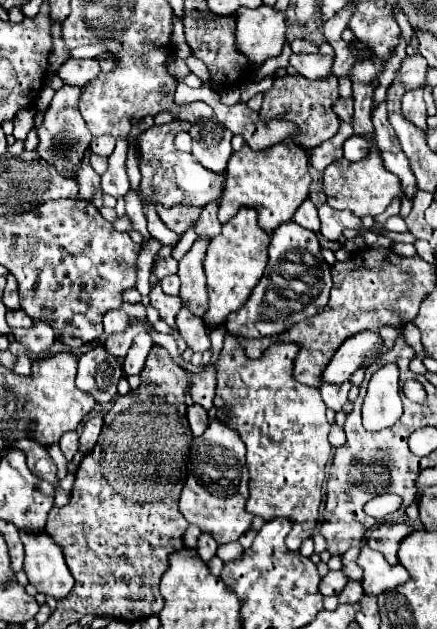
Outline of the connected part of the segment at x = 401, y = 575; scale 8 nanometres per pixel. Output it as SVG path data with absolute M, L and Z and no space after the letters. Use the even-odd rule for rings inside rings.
M368 544L362 546L358 564L364 568L362 586L364 586L364 594L368 596L378 596L380 592L392 590L410 578L406 568L402 568L402 564L396 566L388 564L388 560L380 552L374 552Z

